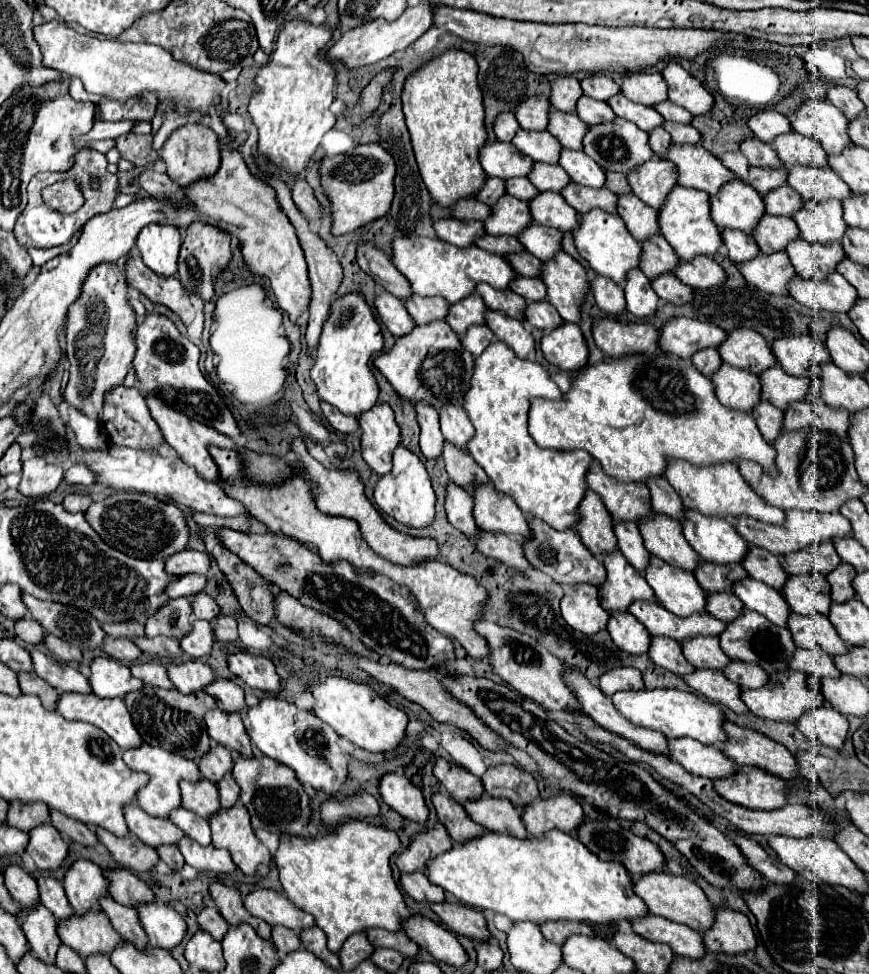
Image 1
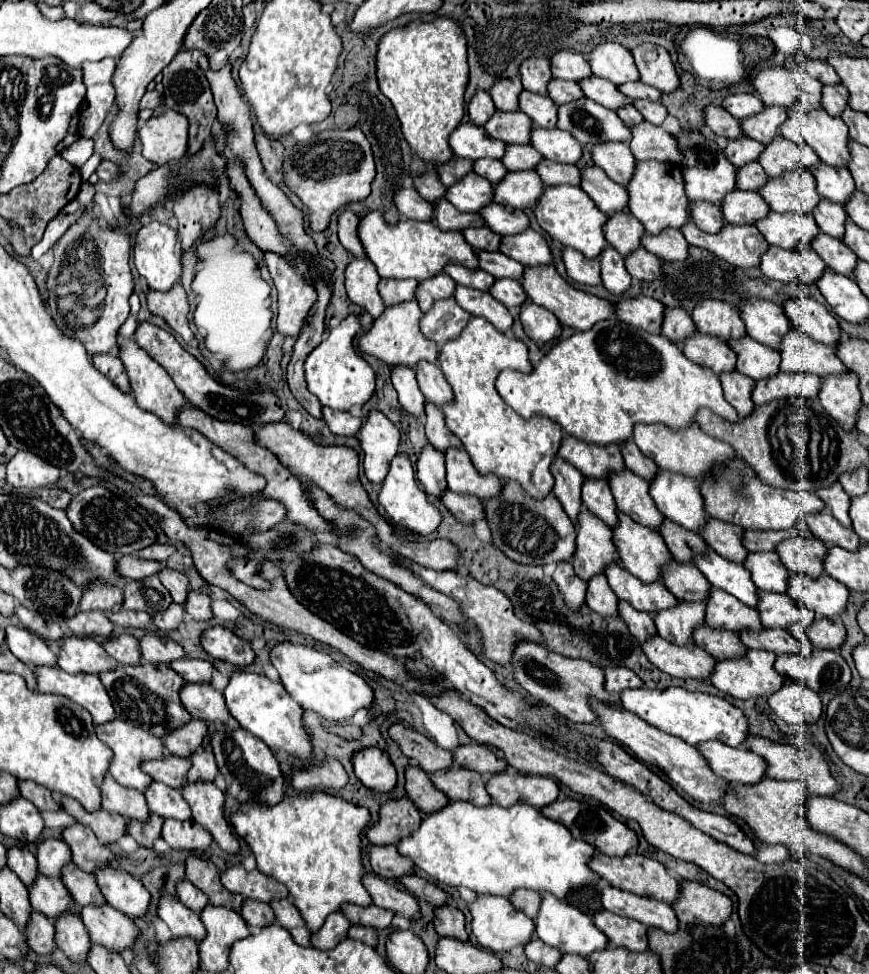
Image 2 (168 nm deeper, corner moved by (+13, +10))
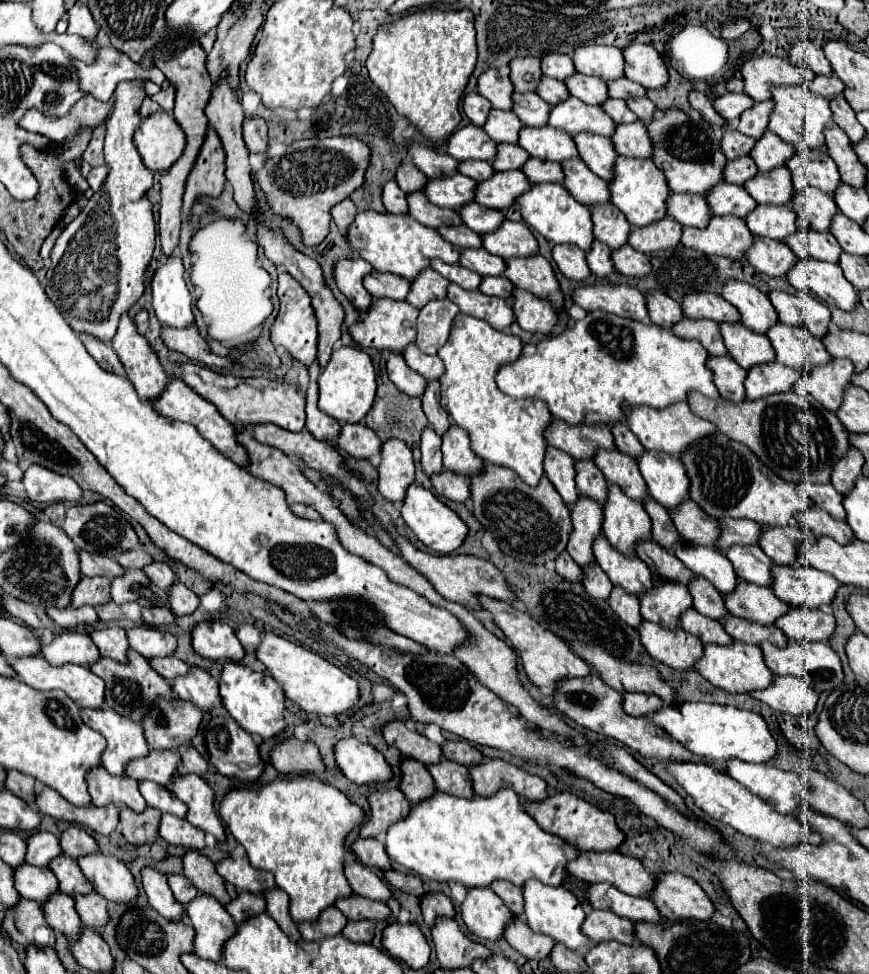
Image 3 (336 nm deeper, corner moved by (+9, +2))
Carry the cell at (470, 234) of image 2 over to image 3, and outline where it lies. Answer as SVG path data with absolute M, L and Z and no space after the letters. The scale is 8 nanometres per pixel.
M466 225L460 227L440 227L438 229L440 235L450 241L452 245L458 245L460 249L478 249L482 247L482 237L478 233L474 233L472 229L468 229Z

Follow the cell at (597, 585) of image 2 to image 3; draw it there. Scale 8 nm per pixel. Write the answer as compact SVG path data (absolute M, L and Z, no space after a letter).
M592 563L592 565L584 567L582 571L584 571L582 585L584 585L586 593L590 593L590 597L594 597L594 599L608 601L614 585L606 577L606 573L602 573L602 569L598 569L598 563Z

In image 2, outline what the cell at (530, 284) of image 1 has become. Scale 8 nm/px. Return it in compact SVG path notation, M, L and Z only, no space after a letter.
M476 251L478 255L478 267L484 269L486 273L494 275L496 279L502 277L510 277L510 279L518 279L522 277L522 265L510 257L504 257L500 251Z

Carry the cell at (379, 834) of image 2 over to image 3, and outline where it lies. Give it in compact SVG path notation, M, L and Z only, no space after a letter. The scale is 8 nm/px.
M388 789L370 795L370 807L372 817L360 827L362 837L378 837L380 833L386 833L394 821L406 819L412 809L400 789Z

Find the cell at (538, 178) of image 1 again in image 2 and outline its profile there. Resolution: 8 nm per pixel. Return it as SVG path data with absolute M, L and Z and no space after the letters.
M506 145L506 153L502 157L502 163L508 171L526 171L534 169L542 155L532 145Z

